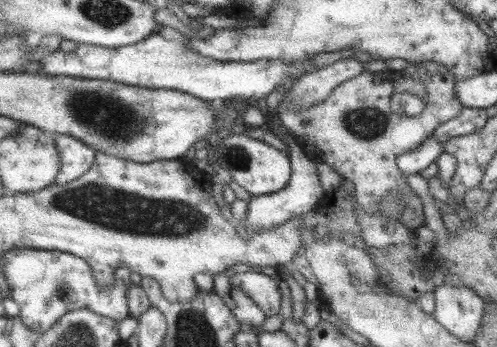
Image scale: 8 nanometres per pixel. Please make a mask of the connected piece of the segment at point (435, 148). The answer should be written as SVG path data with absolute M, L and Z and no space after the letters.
M431 136L423 141L417 149L397 155L396 162L401 173L405 175L418 174L435 162L442 150L443 143Z

